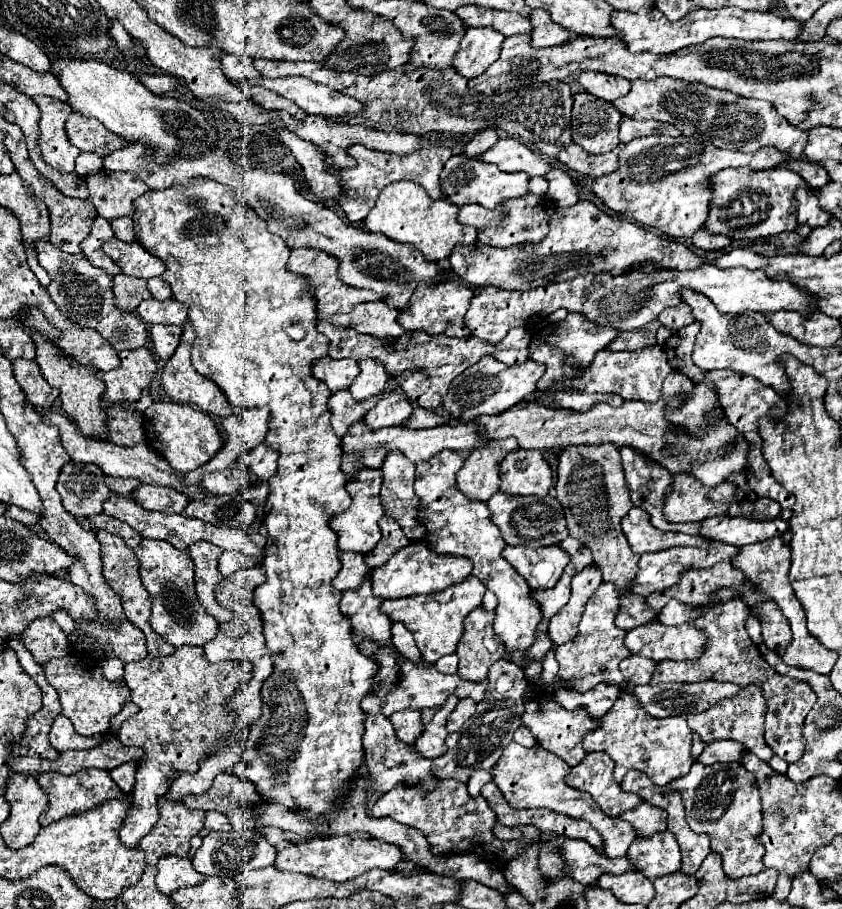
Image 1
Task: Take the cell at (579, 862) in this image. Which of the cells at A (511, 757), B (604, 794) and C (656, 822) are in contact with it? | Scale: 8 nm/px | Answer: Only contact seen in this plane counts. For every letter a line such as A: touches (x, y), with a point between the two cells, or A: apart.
A: touches (614, 857)
B: apart
C: apart

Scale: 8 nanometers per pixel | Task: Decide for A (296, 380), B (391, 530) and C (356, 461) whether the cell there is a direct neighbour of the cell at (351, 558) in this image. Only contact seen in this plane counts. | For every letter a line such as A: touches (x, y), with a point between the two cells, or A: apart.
A: touches (337, 573)
B: touches (365, 563)
C: apart

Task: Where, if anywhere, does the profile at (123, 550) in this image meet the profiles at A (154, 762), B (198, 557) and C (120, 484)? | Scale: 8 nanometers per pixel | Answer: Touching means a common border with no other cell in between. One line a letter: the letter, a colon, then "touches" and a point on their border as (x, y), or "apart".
A: touches (161, 656)
B: apart
C: apart

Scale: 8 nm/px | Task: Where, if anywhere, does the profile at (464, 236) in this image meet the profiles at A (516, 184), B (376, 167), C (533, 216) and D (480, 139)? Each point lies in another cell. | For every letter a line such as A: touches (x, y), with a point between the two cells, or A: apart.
A: touches (452, 202)
B: touches (397, 181)
C: touches (466, 224)
D: apart

